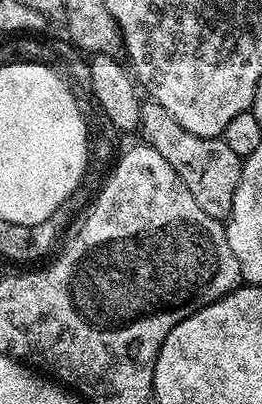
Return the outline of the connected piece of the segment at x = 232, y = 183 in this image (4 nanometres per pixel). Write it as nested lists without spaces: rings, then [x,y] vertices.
[[[146,99],[140,106],[138,129],[142,133],[141,140],[172,163],[172,171],[176,171],[188,191],[192,191],[192,199],[196,199],[204,215],[212,215],[212,219],[225,222],[232,211],[232,199],[240,183],[243,158],[238,157],[221,137],[201,137],[192,135],[192,131],[184,131],[184,127],[180,127],[180,123],[160,107],[160,103]]]

